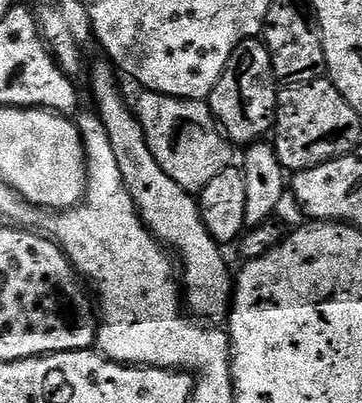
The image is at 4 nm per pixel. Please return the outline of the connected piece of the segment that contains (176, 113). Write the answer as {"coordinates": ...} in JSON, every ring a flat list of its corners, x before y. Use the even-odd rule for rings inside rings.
{"coordinates":[[148,91,142,92,140,95,142,97,138,99,137,105,135,101,135,112,143,127,143,135,147,135,147,147,151,147,151,155,155,155,155,163,159,163,159,167,163,167,163,171,167,171,167,175,171,175,171,179,175,179,175,183,179,183,179,187,183,187,188,193,200,194,201,189,207,187,207,183,211,183,211,179,215,179,215,175,219,175,219,171,228,169,234,164,234,146,222,133,221,126,218,125,212,111,209,110,208,100,192,101]]}

